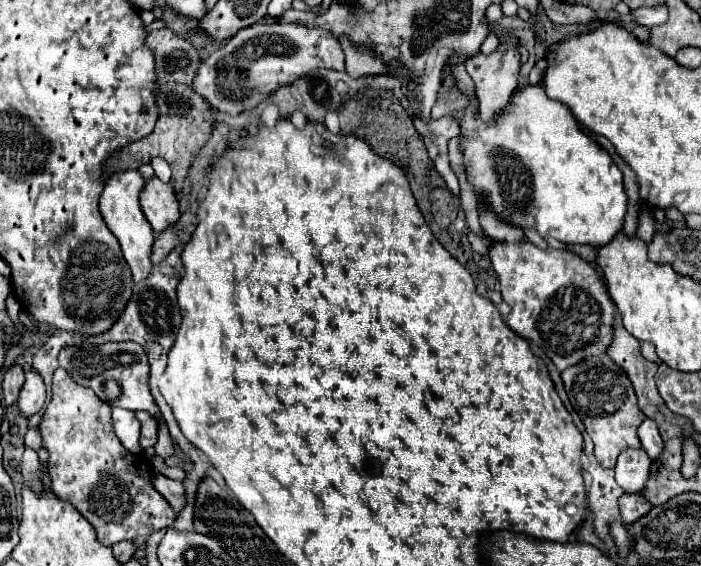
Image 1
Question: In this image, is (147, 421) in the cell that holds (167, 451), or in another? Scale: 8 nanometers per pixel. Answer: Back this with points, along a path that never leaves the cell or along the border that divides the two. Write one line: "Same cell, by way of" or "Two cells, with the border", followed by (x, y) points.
Two cells, with the border (154, 447), (155, 443), (157, 442), (158, 433), (158, 423), (156, 417)

